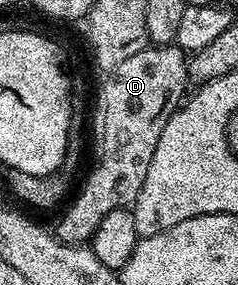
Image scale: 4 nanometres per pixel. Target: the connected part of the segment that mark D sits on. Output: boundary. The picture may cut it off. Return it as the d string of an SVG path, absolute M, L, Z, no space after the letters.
M176 44L167 46L148 45L143 52L135 52L128 60L123 60L114 70L108 71L101 82L101 91L97 94L97 107L91 110L91 130L93 126L93 158L97 166L89 170L85 183L76 191L75 197L64 207L65 215L61 223L55 227L55 234L62 242L85 244L92 239L95 228L103 221L107 212L115 212L122 208L132 207L139 196L139 188L143 188L143 180L147 176L147 168L153 163L155 144L159 144L159 136L163 128L182 105L186 97L185 85L190 85L189 64L186 51Z

